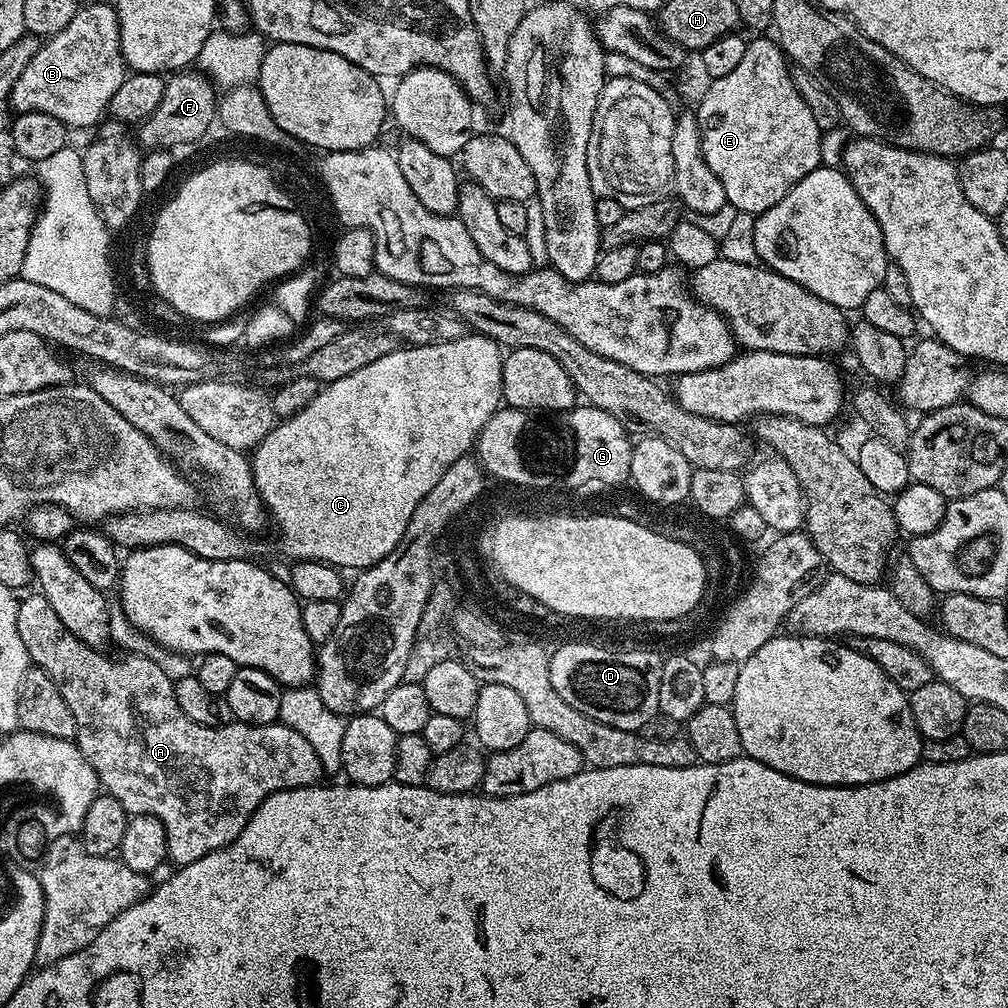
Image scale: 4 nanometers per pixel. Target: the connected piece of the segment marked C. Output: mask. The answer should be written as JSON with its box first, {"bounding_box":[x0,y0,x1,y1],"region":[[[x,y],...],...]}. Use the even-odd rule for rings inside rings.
{"bounding_box":[250,334,504,570],"region":[[[469,334],[454,342],[441,344],[400,346],[395,352],[378,358],[378,362],[370,362],[370,366],[362,366],[362,370],[354,370],[354,374],[346,378],[338,378],[332,384],[324,384],[314,402],[310,402],[296,415],[281,419],[251,453],[250,463],[256,489],[264,500],[264,507],[268,510],[271,523],[280,527],[280,544],[284,547],[285,554],[292,556],[293,561],[320,560],[340,570],[345,570],[344,568],[363,570],[386,558],[386,554],[390,554],[390,550],[398,546],[402,534],[406,534],[406,526],[410,526],[410,518],[414,510],[418,510],[418,502],[422,502],[422,498],[426,498],[426,494],[434,490],[434,482],[438,482],[438,478],[442,478],[442,474],[446,474],[446,470],[450,470],[450,466],[454,466],[458,458],[473,451],[482,426],[486,426],[489,418],[501,407],[504,398],[503,365],[501,345],[489,336],[479,334]]]}

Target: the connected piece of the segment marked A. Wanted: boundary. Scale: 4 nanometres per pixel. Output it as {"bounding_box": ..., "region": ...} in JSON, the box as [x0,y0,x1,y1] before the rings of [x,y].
{"bounding_box":[16,594,322,866],"region":[[[39,594],[28,596],[25,600],[21,599],[17,603],[16,609],[18,610],[18,634],[22,638],[22,646],[26,646],[29,661],[46,674],[50,674],[50,682],[54,682],[54,686],[58,686],[58,694],[62,694],[62,702],[66,702],[66,706],[70,706],[70,714],[74,714],[74,722],[76,723],[74,742],[82,750],[86,762],[90,762],[90,766],[94,766],[101,789],[107,795],[118,798],[118,802],[128,811],[129,817],[152,815],[158,818],[158,821],[165,827],[166,842],[168,843],[167,859],[172,864],[183,866],[190,862],[198,862],[198,858],[234,842],[234,838],[238,838],[238,834],[242,834],[248,819],[255,814],[258,806],[270,794],[288,792],[291,788],[305,788],[311,784],[321,783],[322,769],[318,754],[314,752],[310,742],[290,726],[281,722],[266,726],[254,726],[239,722],[217,728],[198,726],[198,722],[194,722],[194,718],[186,718],[186,714],[182,714],[182,706],[178,706],[178,698],[174,698],[176,686],[173,680],[148,656],[120,654],[124,656],[118,657],[117,660],[111,660],[106,654],[107,651],[91,648],[86,642],[82,642],[74,634],[70,634],[70,630],[66,630],[66,626],[62,626],[62,618],[58,618],[58,614],[54,614],[50,602],[46,602],[46,598]]]}

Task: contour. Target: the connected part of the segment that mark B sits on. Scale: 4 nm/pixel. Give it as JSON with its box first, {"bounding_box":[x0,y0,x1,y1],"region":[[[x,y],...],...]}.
{"bounding_box":[12,3,126,129],"region":[[[85,3],[70,26],[47,37],[12,84],[13,113],[41,112],[58,118],[69,129],[92,128],[105,119],[108,103],[122,86],[126,65],[120,53],[120,23],[115,7]]]}

